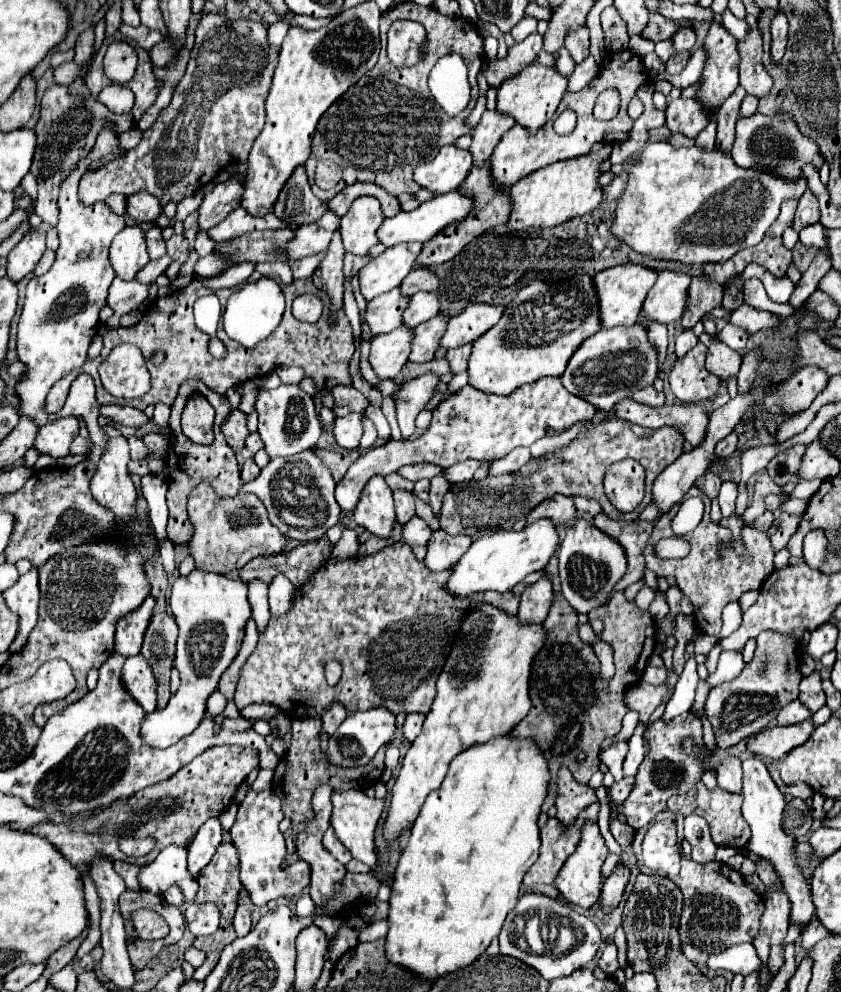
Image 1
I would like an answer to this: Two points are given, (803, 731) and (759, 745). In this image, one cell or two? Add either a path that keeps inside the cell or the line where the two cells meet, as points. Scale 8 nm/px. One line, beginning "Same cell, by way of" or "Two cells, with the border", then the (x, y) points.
Same cell, by way of (781, 737)

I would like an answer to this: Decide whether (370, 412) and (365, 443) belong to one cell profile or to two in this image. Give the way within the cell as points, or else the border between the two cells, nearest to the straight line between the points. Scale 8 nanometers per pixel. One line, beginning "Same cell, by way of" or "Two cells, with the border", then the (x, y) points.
Two cells, with the border (363, 415), (366, 415), (374, 423), (380, 441)

